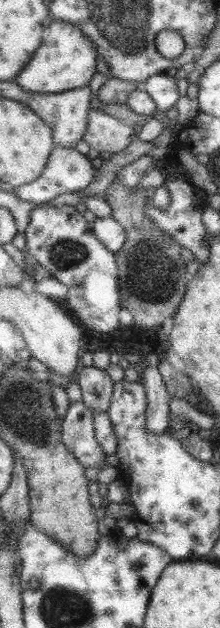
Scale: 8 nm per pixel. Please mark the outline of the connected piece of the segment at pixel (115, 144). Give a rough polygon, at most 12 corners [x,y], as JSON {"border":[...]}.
{"border":[[90,115],[85,141],[102,155],[124,150],[134,136],[123,117]]}

